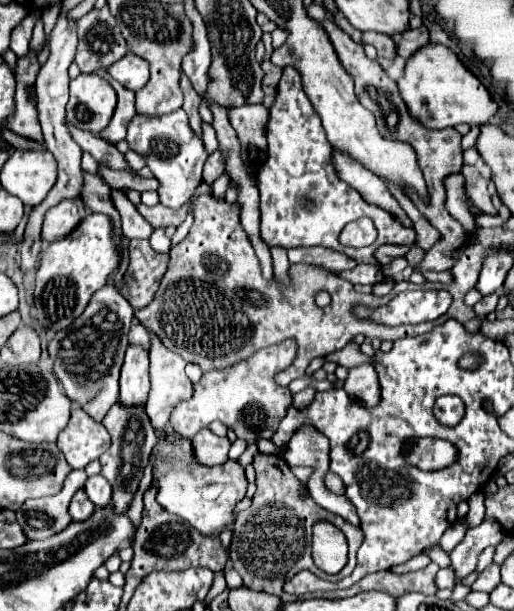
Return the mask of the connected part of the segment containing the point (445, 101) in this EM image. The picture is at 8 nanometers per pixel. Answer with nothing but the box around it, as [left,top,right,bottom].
[396,43,498,129]

